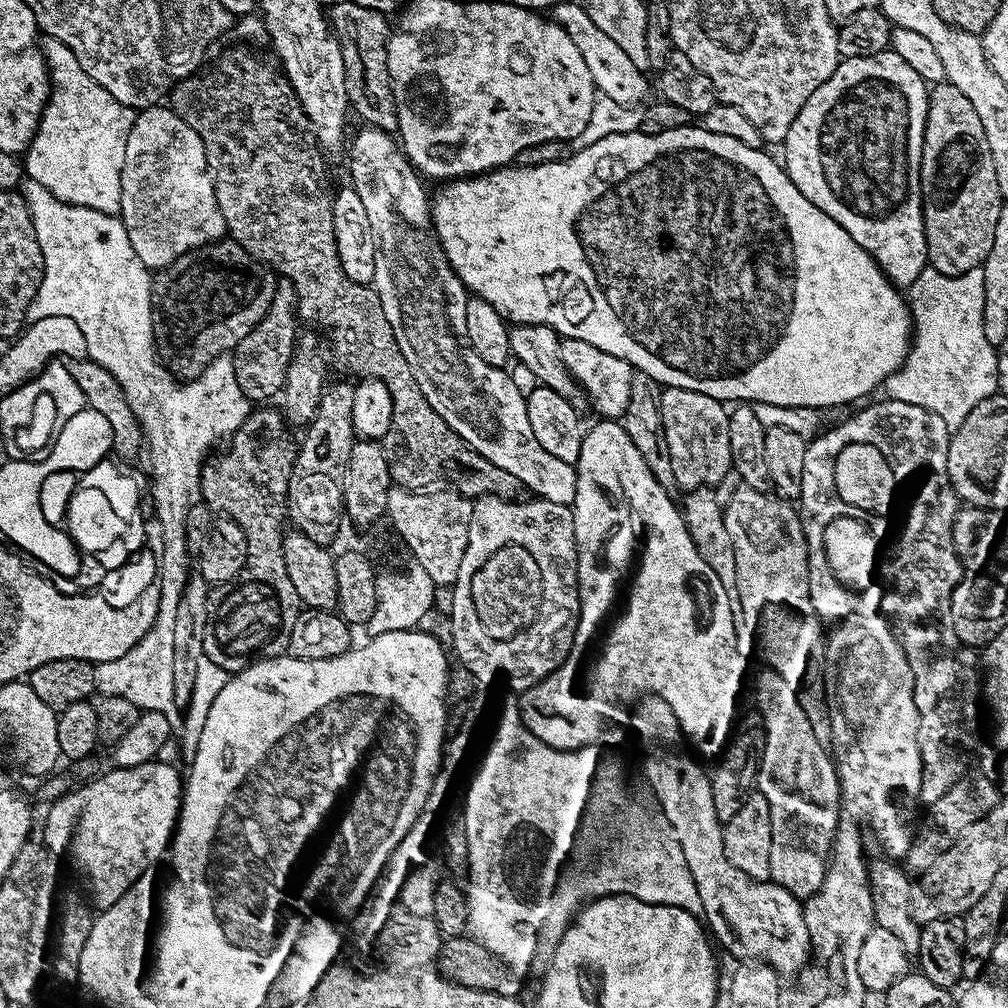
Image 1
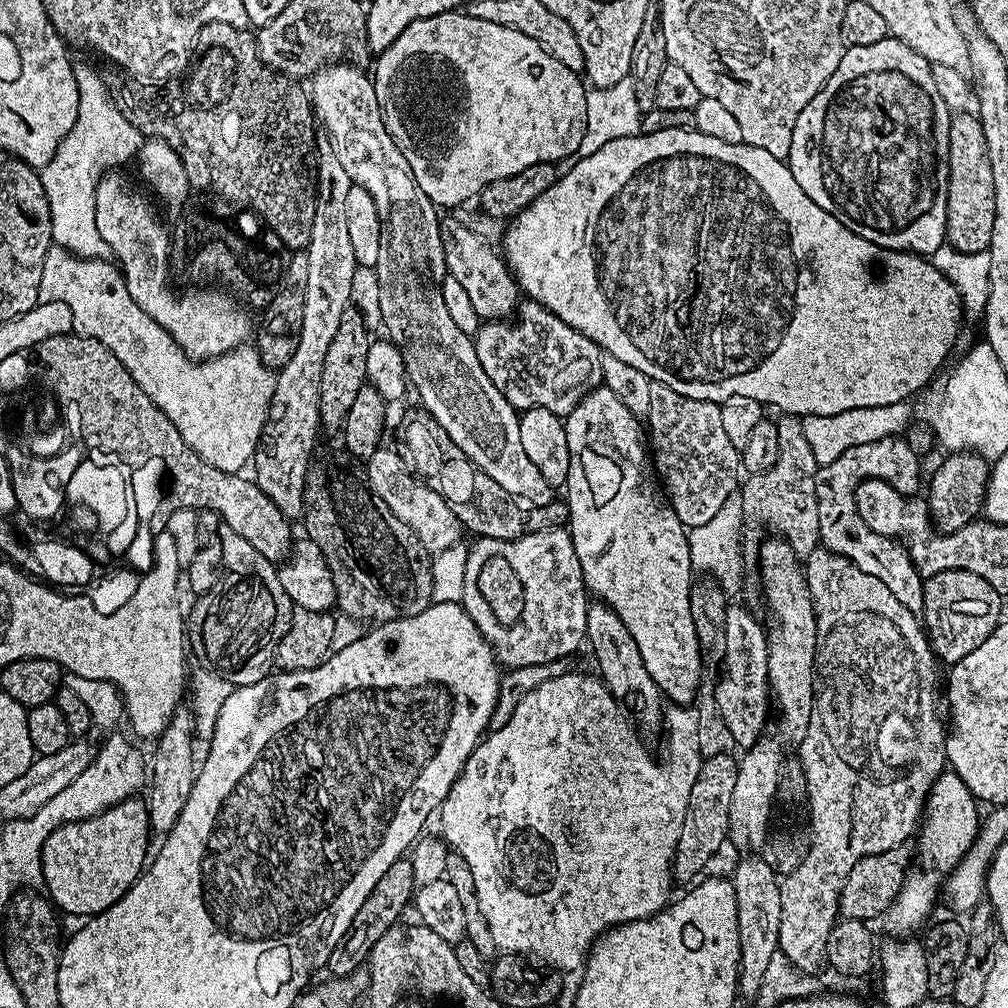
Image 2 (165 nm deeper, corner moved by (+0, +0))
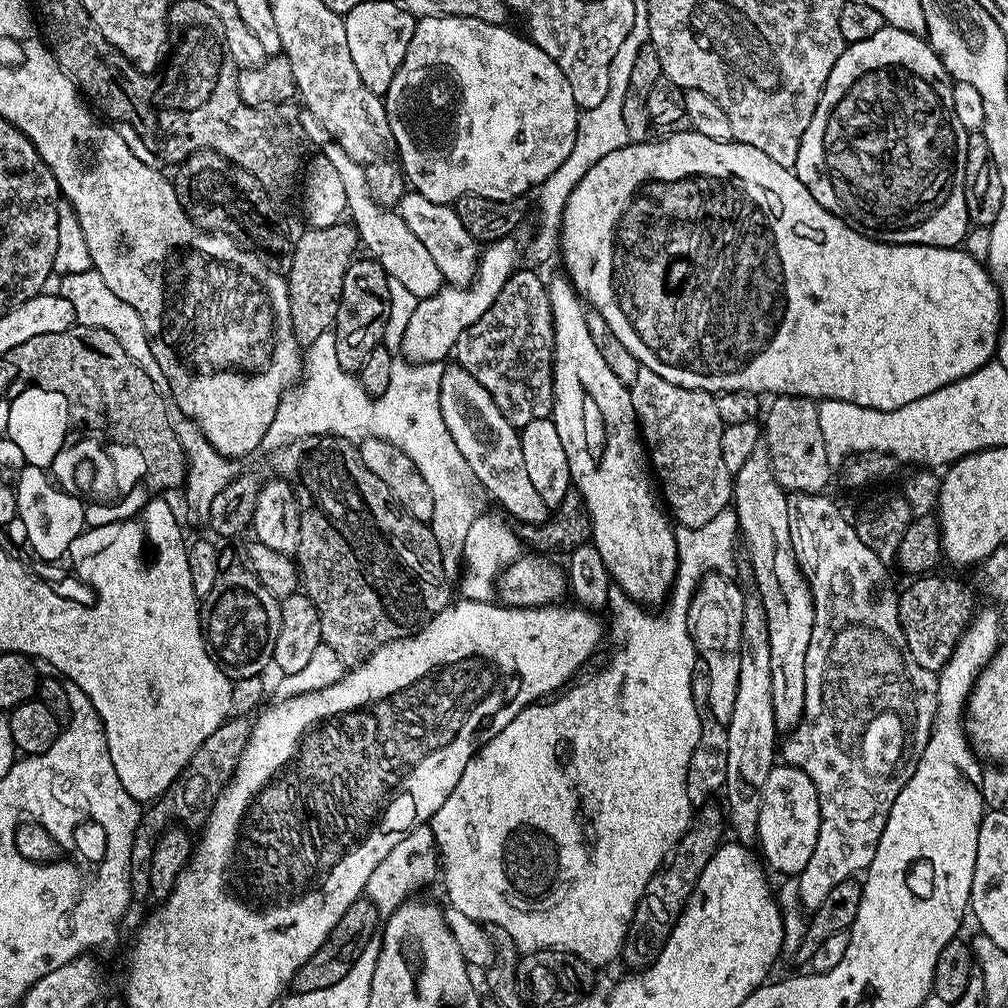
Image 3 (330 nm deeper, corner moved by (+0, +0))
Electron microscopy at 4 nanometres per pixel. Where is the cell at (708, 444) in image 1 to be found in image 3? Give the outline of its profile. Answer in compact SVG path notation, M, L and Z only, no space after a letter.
M640 368L636 381L629 385L629 392L649 463L659 485L660 482L662 484L669 513L684 528L698 529L699 526L706 525L733 501L734 473L727 469L726 461L722 457L722 434L726 426L721 422L716 396L711 392L674 386L649 368Z

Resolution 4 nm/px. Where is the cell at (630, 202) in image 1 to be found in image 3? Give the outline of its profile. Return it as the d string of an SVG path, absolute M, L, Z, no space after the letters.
M693 131L665 135L661 139L652 138L642 144L629 142L625 148L619 148L606 154L606 158L602 158L592 166L582 178L582 182L578 182L578 186L574 186L574 194L570 194L564 216L560 219L558 256L559 259L564 259L565 269L563 268L563 271L590 307L598 310L598 314L602 314L602 318L606 318L606 326L610 326L610 330L614 330L618 342L622 342L622 346L626 346L626 350L630 350L630 354L634 354L634 358L637 359L641 368L649 368L667 382L672 382L674 386L693 388L696 391L713 394L772 392L771 394L776 396L805 396L817 402L837 400L838 402L854 402L854 406L866 406L874 410L898 410L898 406L918 402L918 398L926 398L926 394L934 394L934 390L942 390L942 386L950 386L952 382L958 382L960 378L974 374L974 370L993 363L996 346L1000 342L1000 317L1002 315L1000 290L992 280L992 275L989 274L987 267L981 261L975 260L970 253L964 251L963 247L939 248L925 244L884 244L880 240L872 240L868 236L858 234L858 230L846 226L846 222L842 222L842 218L838 218L827 212L822 206L818 206L818 202L814 202L810 190L806 190L806 186L802 186L802 182L796 177L793 169L778 166L778 162L774 162L774 158L766 158L766 154L762 154L762 150L754 150L754 146L738 144L733 139L726 142L714 142L714 138L706 138L706 134L698 134Z

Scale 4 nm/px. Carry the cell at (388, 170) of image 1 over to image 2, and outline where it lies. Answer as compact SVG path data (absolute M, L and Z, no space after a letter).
M332 62L329 65L329 68L322 69L313 78L310 99L322 128L324 123L323 131L330 138L332 152L338 154L338 162L342 162L346 174L350 174L352 183L370 190L370 196L378 206L382 250L378 250L374 275L376 300L380 303L380 316L388 331L385 332L387 339L403 354L411 387L414 392L416 388L420 395L419 403L437 420L442 430L446 430L446 434L454 438L454 442L468 455L477 469L490 474L490 478L494 478L494 482L498 482L502 490L521 502L532 506L548 504L554 498L554 485L542 478L538 466L534 466L534 462L530 462L526 455L517 409L512 408L510 402L506 402L502 390L498 390L498 386L494 386L494 382L486 378L486 370L482 370L482 362L478 362L473 337L458 330L454 318L450 318L450 310L446 310L446 302L438 283L446 275L440 233L441 213L437 205L426 198L426 190L418 186L406 158L402 158L394 138L390 138L382 118L378 94L372 85L372 76L364 73L363 67L347 62Z

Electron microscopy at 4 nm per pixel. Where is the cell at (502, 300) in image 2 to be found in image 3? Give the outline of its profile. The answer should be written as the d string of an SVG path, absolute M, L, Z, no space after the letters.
M410 190L400 199L396 211L406 222L406 226L410 227L410 231L418 237L418 242L429 251L445 283L451 287L467 287L476 274L480 246L470 232L462 226L455 207L431 202L424 195Z

